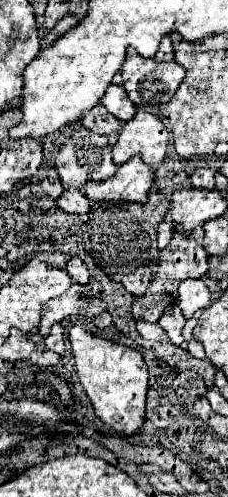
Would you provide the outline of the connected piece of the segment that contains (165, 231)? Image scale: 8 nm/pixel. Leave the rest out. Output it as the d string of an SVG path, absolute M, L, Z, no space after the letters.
M165 219L163 225L159 225L159 231L157 231L157 239L159 239L159 249L165 249L167 243L171 241L173 237L173 227L171 227L171 221Z

